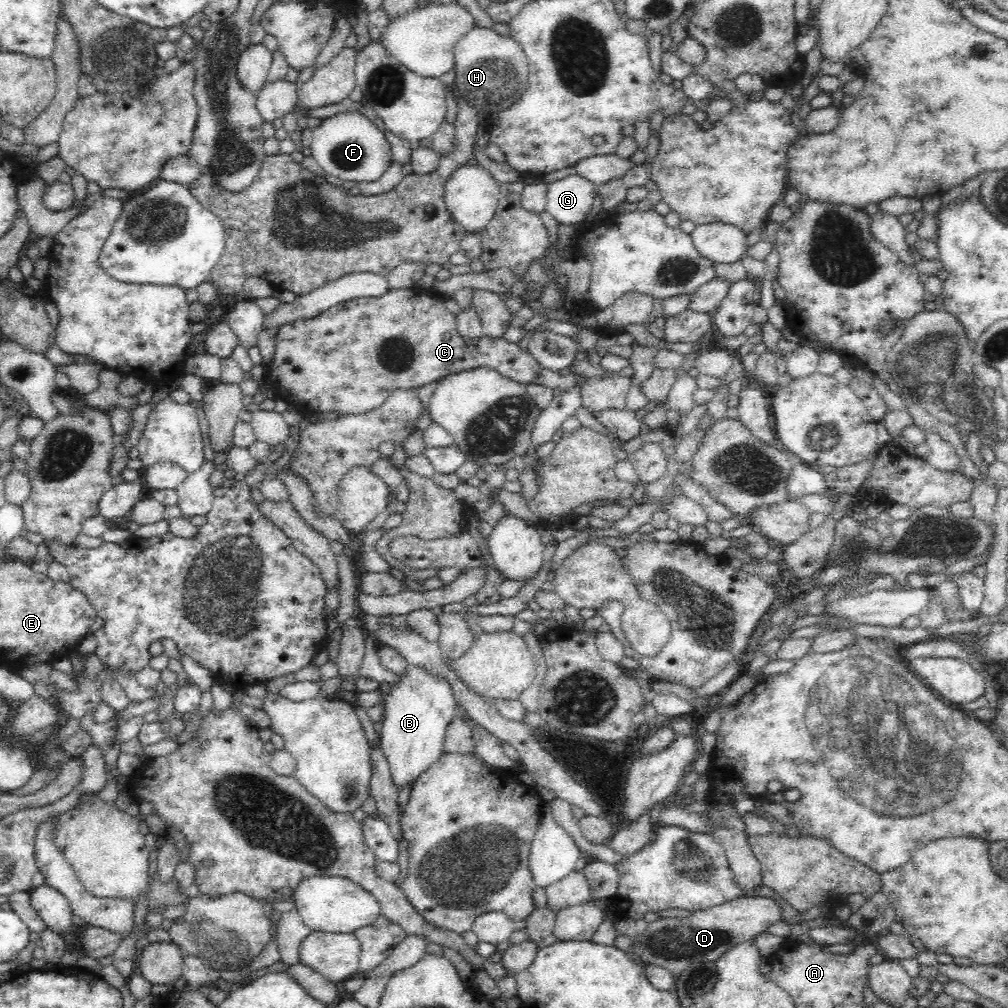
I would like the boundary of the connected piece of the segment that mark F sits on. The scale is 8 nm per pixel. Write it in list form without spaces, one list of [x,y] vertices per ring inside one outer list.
[[[342,112],[322,119],[319,127],[313,130],[309,147],[323,172],[343,181],[372,182],[380,178],[388,164],[393,161],[390,144],[383,132],[360,112]]]

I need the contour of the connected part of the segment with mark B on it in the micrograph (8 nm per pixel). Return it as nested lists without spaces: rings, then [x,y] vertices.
[[[407,665],[397,681],[391,685],[390,694],[384,696],[386,704],[379,742],[390,767],[390,779],[399,792],[405,786],[412,786],[440,758],[444,751],[446,726],[458,713],[458,708],[446,679],[432,675],[426,669]]]

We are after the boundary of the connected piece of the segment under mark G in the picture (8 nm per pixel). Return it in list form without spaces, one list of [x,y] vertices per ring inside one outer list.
[[[576,174],[547,184],[545,211],[559,225],[573,225],[587,222],[595,213],[594,186]]]

